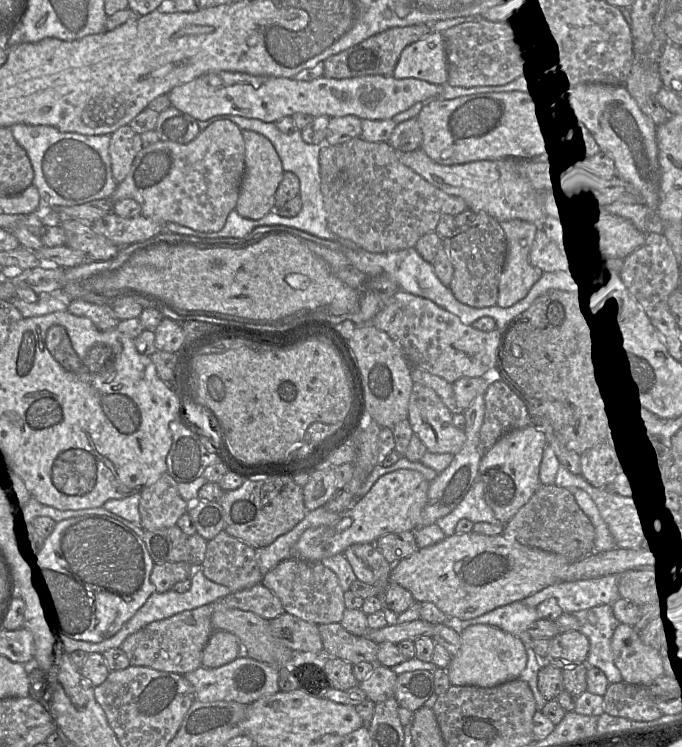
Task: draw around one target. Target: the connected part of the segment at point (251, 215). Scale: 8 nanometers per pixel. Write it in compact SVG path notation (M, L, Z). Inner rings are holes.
M243 130L245 171L240 185L236 211L246 219L259 220L275 209L275 194L282 181L284 169L273 144L262 134Z

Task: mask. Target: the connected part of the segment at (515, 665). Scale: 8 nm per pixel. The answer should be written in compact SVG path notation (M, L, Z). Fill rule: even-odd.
M488 624L470 625L459 631L460 648L446 668L451 685L494 687L519 678L527 663L527 653L516 636Z

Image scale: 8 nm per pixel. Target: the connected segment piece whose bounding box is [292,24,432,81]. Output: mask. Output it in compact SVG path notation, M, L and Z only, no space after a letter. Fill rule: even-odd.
M430 24L393 27L373 35L336 55L330 56L312 68L300 71L292 78L299 81L312 81L322 76L333 79L348 79L369 75L393 76L403 49L431 32Z

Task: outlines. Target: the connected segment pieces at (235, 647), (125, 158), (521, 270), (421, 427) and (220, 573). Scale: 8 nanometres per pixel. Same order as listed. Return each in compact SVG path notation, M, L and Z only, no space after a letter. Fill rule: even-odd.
M214 631L203 649L201 664L216 668L227 664L242 654L238 638L230 632Z
M124 125L110 135L109 155L112 176L121 183L130 171L134 158L143 148L140 134Z
M521 219L499 222L504 231L507 252L499 278L497 304L510 307L523 299L543 271L529 262L538 223Z
M413 383L407 420L427 451L455 455L462 449L465 432L454 426L452 414L432 389Z
M222 530L207 541L206 554L200 566L204 576L210 581L226 586L231 592L241 591L262 582L262 574L257 562L256 549Z

